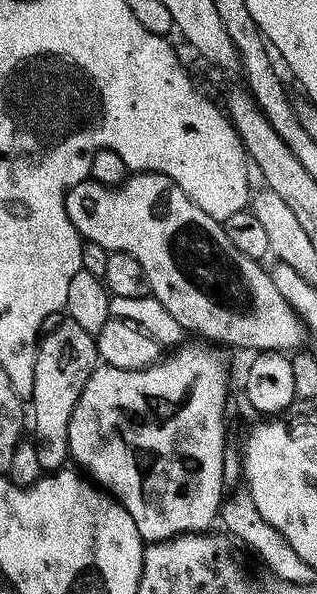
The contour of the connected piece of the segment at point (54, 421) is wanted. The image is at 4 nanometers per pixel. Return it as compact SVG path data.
M62 320L53 331L46 333L37 343L35 356L35 380L31 397L31 441L42 471L56 472L70 461L69 457L69 425L71 412L75 412L75 404L87 388L87 380L91 372L99 364L97 357L97 339L79 324Z

